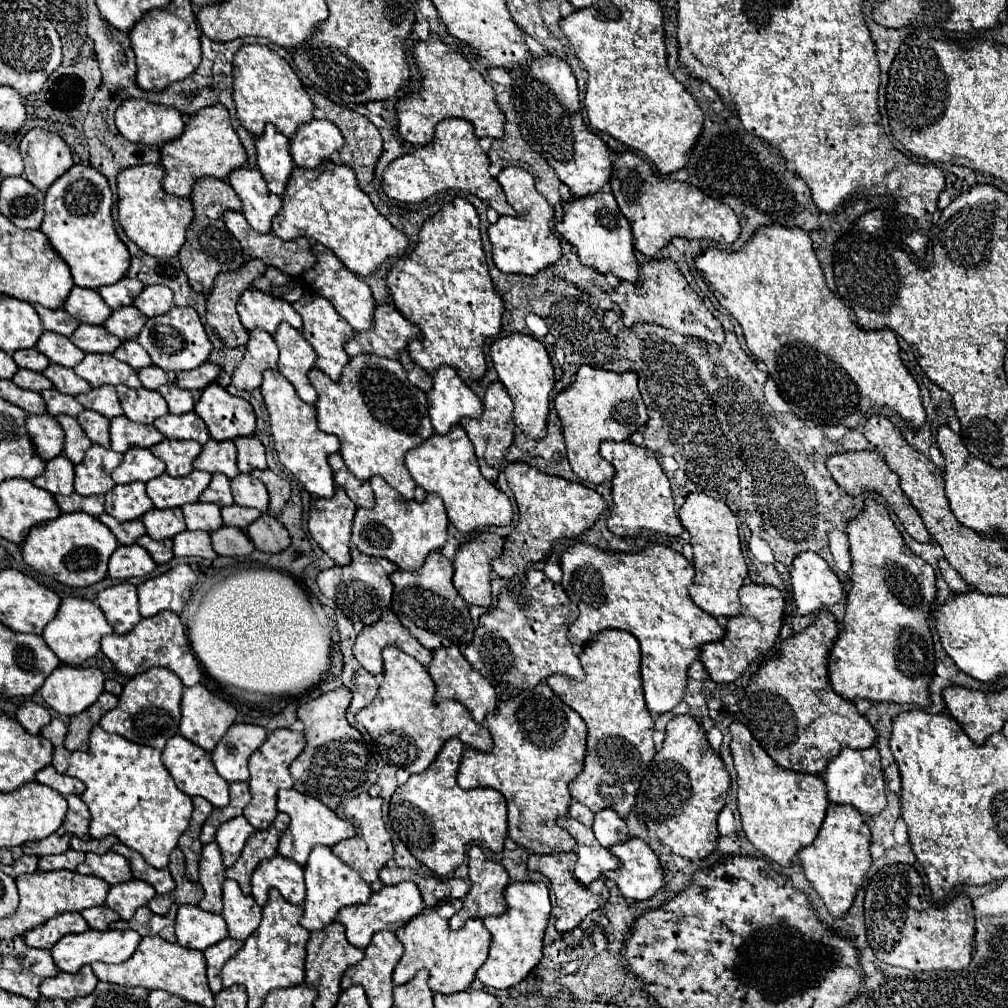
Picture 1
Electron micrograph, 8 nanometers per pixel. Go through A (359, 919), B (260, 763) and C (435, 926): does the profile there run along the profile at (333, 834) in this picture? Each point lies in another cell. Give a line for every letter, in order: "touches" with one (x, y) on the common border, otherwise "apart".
A: apart
B: touches (276, 796)
C: apart

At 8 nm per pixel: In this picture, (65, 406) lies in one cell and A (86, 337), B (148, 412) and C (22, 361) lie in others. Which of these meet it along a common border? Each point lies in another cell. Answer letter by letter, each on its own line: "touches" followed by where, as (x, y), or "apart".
A: apart
B: apart
C: apart

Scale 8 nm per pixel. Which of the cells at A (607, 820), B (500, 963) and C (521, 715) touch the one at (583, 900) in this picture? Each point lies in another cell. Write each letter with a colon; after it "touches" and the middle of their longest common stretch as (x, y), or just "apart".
A: apart
B: touches (552, 902)
C: touches (553, 853)

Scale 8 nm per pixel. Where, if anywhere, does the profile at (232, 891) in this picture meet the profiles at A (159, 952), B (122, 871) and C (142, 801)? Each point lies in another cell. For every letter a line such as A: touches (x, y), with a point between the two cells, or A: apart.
A: apart
B: apart
C: apart

